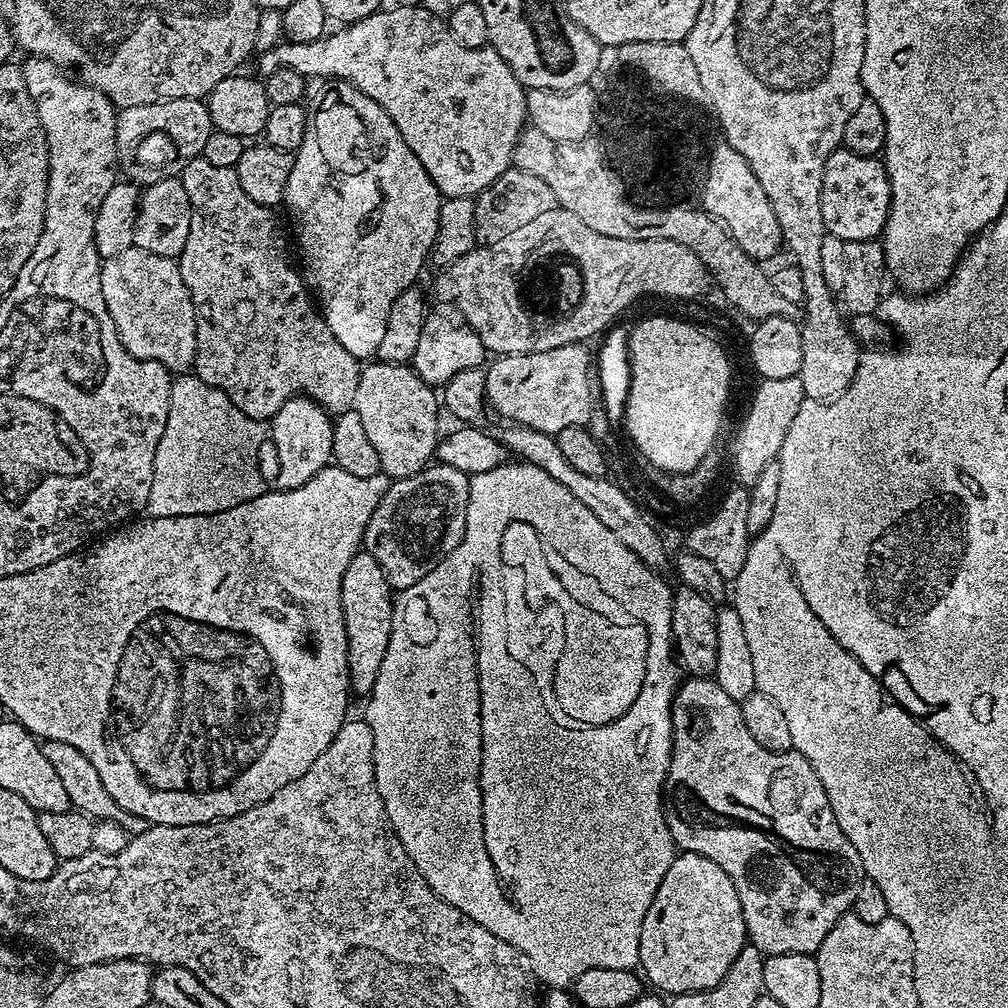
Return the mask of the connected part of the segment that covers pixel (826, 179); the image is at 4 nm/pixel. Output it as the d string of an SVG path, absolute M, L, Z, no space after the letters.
M843 146L836 149L826 158L826 166L822 170L822 188L820 190L820 206L822 222L827 235L836 236L840 240L876 240L884 231L884 223L890 210L892 191L884 165L877 157L859 156Z

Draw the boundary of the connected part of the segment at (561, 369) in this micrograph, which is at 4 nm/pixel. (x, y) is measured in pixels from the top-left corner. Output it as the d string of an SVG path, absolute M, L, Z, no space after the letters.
M583 343L558 346L554 350L524 352L520 356L496 356L493 364L487 365L484 374L484 394L491 411L505 416L505 421L521 424L523 428L545 432L551 436L567 428L582 428L591 425L592 392L594 396L594 360Z

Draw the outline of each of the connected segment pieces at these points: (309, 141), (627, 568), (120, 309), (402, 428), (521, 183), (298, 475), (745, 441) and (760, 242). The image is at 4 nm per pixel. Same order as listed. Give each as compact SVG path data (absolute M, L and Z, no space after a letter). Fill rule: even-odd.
M337 80L331 86L333 88L317 102L316 112L314 108L309 115L306 138L302 138L302 146L293 155L290 178L286 182L282 204L283 207L288 207L288 212L292 215L292 224L296 227L296 240L300 243L301 254L304 255L304 264L302 260L304 282L308 286L309 293L314 297L326 326L330 326L330 334L334 334L334 338L342 342L344 349L350 350L355 360L364 362L375 357L378 345L382 343L382 334L386 334L386 318L390 318L390 306L394 306L394 298L398 298L398 294L413 287L417 283L416 279L419 278L420 271L424 268L424 263L426 265L429 263L438 234L442 197L438 186L434 186L430 174L426 174L422 162L418 162L410 146L406 146L402 134L398 134L398 126L394 126L390 114L386 114L386 110L382 110L382 106L374 102L374 98L366 98L362 90L358 90L347 80Z
M505 462L499 464L494 470L486 470L482 474L471 477L468 481L468 505L466 506L466 530L462 542L457 548L440 560L438 566L434 566L434 570L430 570L430 574L426 574L426 578L422 578L422 582L414 582L414 586L409 588L399 589L398 595L395 597L392 606L392 629L390 630L390 646L386 646L386 658L382 658L382 670L378 670L378 678L372 687L371 696L367 697L366 704L368 709L362 712L363 719L367 720L370 730L374 734L374 778L378 786L378 794L382 798L382 802L386 806L386 814L390 818L393 830L398 834L398 838L402 842L402 846L406 850L406 854L410 854L410 862L414 862L414 866L418 866L418 874L422 874L422 878L426 878L426 882L434 890L434 894L441 896L446 902L450 902L450 906L454 906L458 910L462 910L462 914L466 914L474 922L478 922L478 926L486 926L486 930L490 930L490 934L498 934L498 938L502 938L502 942L510 942L518 950L522 950L522 954L526 954L526 958L530 958L530 966L534 970L537 981L541 985L548 984L549 989L563 988L567 989L578 978L578 974L586 974L586 970L626 970L627 968L635 969L640 963L640 939L642 938L642 922L646 918L646 910L650 910L650 902L654 902L654 894L658 894L658 886L662 886L662 878L666 874L666 870L670 870L670 866L674 862L674 858L678 854L678 849L674 838L668 829L668 823L664 817L664 779L670 770L670 754L672 753L672 698L676 694L678 687L678 665L674 659L674 645L672 643L673 623L671 615L673 614L673 589L669 587L659 576L657 571L645 566L637 555L632 550L629 550L618 541L614 532L607 529L606 526L599 521L597 517L586 506L584 506L580 499L574 497L570 490L566 490L558 482L554 482L554 478L550 478L550 474L546 474L546 470L542 470L533 464L526 464L523 462ZM517 519L525 521L527 525L539 534L540 538L544 540L545 545L555 554L555 552L574 569L580 573L592 578L598 587L610 596L611 603L618 606L622 611L628 613L635 613L643 624L647 625L649 630L649 650L646 654L645 672L647 673L646 682L642 684L642 690L639 691L639 699L632 700L632 704L624 711L618 714L620 722L613 724L612 728L601 730L601 732L580 732L575 729L572 724L560 724L560 720L556 720L555 716L544 716L546 708L540 708L543 704L542 700L532 700L532 686L535 684L534 680L528 680L528 676L524 676L524 665L518 660L512 660L512 656L508 656L508 648L504 648L504 606L506 605L506 594L500 593L500 588L506 583L506 577L500 573L500 568L496 568L496 544L501 541L501 531L504 529L504 524L509 520ZM550 792L580 792L580 800L586 800L586 806L590 802L594 802L594 818L598 822L598 846L600 846L600 856L540 856L540 848L538 848L538 830L532 830L534 824L534 816L546 816L548 814L548 800L546 794L550 796Z
M133 246L122 250L122 254L116 254L114 258L104 260L100 266L100 277L102 298L106 298L106 306L110 310L110 318L114 318L122 346L126 346L134 358L158 362L173 374L187 373L196 362L196 311L190 290L186 290L186 282L182 282L179 263L171 256L150 254Z
M372 362L361 371L352 406L358 418L362 418L383 475L389 478L412 476L433 463L436 442L442 432L442 408L437 393L435 396L432 392L435 392L433 387L422 382L408 364Z
M515 166L507 168L489 188L482 190L480 195L475 197L475 202L474 230L476 243L480 246L502 242L502 238L514 234L514 230L528 225L541 214L546 214L546 210L557 207L554 190L550 190L550 186L542 182L542 178L526 174L526 170Z
M307 396L290 398L282 410L274 413L270 421L270 448L276 451L276 484L279 490L294 490L306 486L314 474L333 463L332 459L333 417Z
M799 376L760 380L757 385L756 393L748 404L748 413L745 414L744 421L736 432L736 441L732 444L732 468L740 479L737 481L744 486L758 482L758 474L762 474L762 470L766 470L766 466L779 457L786 430L790 430L794 414L798 414L800 405L806 399Z
M726 142L713 143L708 158L708 173L704 176L704 187L698 193L699 203L705 212L714 217L732 236L733 242L747 256L757 262L765 262L776 251L781 251L782 237L778 218L774 218L774 210L766 198L766 190L754 178L754 170Z

